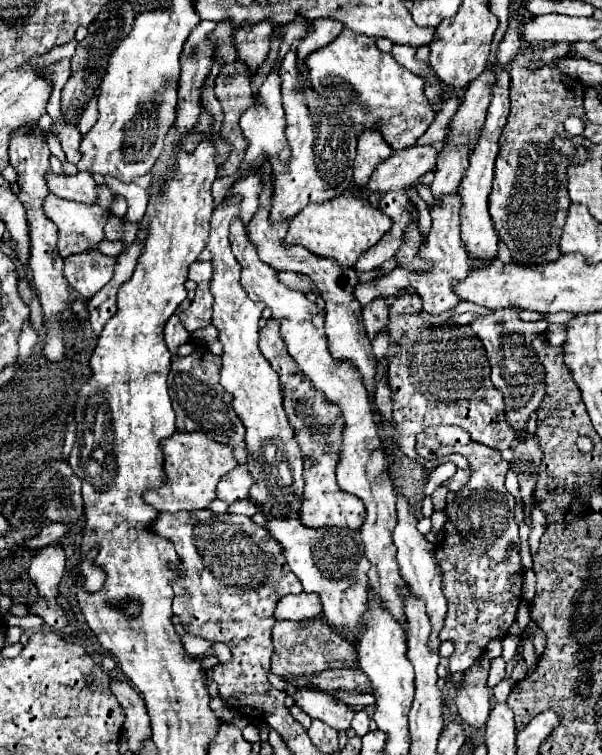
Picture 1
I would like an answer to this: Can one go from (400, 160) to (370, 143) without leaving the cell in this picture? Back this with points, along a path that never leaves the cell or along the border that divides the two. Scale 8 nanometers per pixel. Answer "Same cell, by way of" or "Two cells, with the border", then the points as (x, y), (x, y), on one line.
Two cells, with the border (361, 188), (368, 184), (372, 172), (384, 160), (387, 160), (393, 154), (393, 151)

